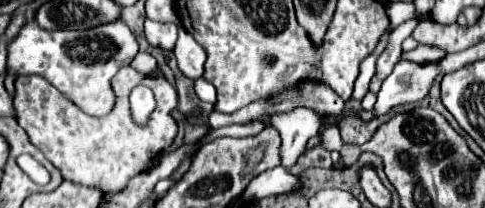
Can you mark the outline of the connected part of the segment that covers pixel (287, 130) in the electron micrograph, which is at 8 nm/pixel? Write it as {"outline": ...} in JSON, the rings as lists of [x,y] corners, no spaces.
{"outline":[[[297,107],[293,109],[291,113],[285,113],[285,115],[273,115],[271,121],[283,143],[281,143],[281,153],[283,153],[283,159],[281,159],[281,165],[287,169],[291,167],[297,157],[303,153],[305,149],[305,143],[309,137],[315,137],[321,129],[321,119],[317,115],[315,109],[307,109],[307,107]]]}

